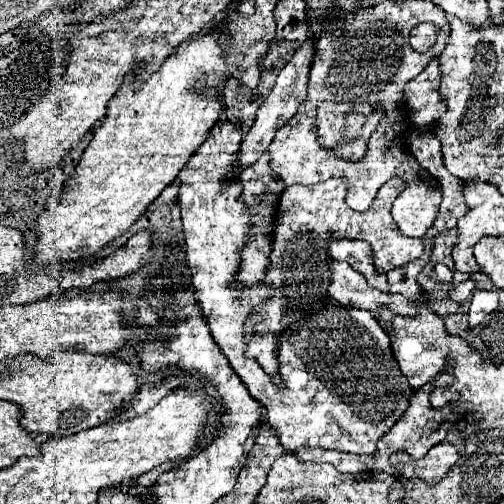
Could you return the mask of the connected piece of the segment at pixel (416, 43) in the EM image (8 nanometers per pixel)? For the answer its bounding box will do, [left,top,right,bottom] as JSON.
[410,22,438,52]

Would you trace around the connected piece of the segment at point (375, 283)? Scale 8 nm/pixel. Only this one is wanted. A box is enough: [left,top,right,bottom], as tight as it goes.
[328,240,388,292]

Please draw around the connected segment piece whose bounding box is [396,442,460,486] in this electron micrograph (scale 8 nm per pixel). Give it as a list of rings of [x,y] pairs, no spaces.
[[[440,442],[436,446],[432,446],[432,450],[426,454],[426,458],[412,462],[412,458],[404,458],[400,454],[400,458],[396,458],[396,462],[400,462],[400,470],[404,470],[404,478],[422,478],[428,484],[438,484],[446,472],[458,462],[460,454],[456,450],[454,444],[450,442]]]

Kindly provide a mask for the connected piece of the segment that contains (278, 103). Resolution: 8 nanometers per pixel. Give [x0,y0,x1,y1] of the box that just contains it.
[236,38,314,173]

